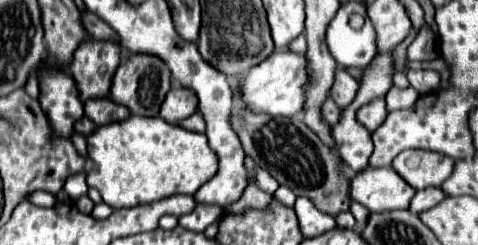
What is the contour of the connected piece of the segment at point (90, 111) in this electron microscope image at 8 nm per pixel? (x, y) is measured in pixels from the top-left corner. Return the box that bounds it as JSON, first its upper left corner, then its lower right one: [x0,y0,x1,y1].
[85,97,131,125]

